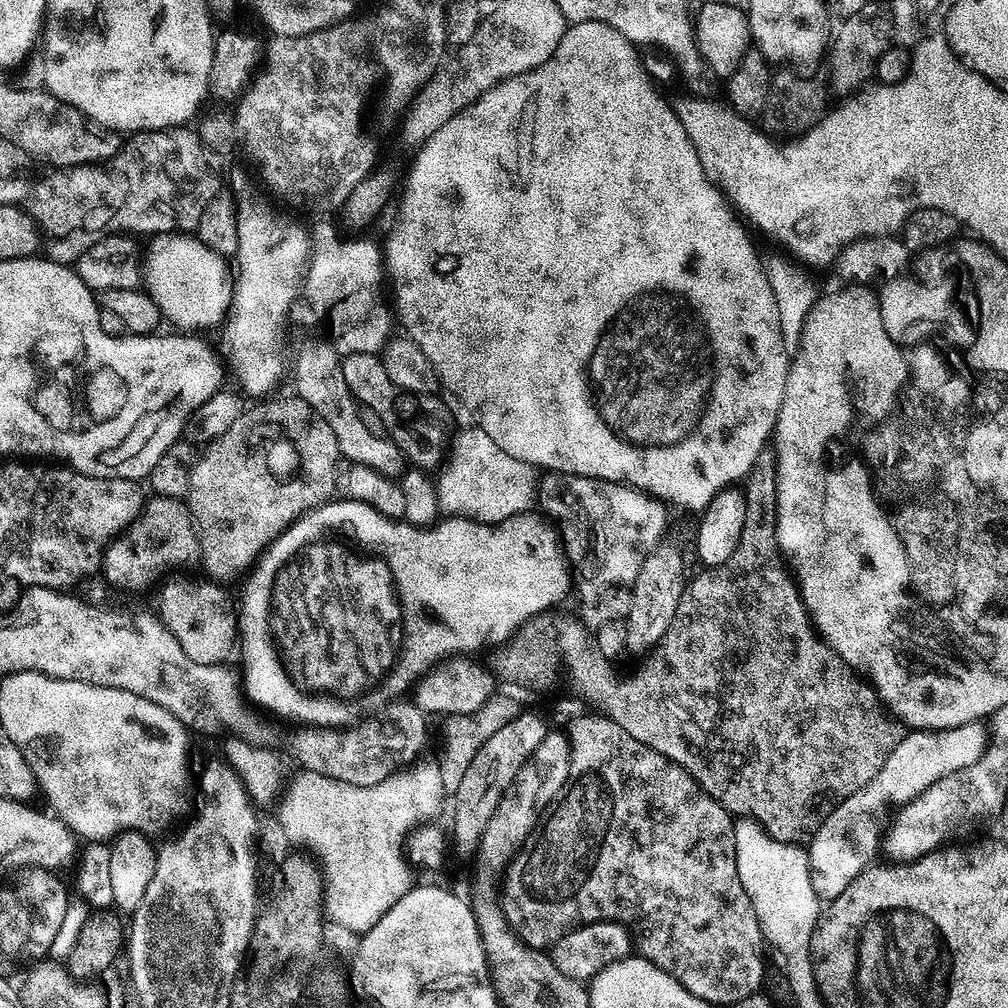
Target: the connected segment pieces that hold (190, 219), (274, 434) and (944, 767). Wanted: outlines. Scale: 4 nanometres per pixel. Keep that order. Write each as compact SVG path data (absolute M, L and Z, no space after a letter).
M181 126L178 128L159 128L153 132L133 132L123 141L120 151L115 152L108 160L98 164L80 164L76 168L61 168L49 171L49 176L44 176L32 188L32 193L28 196L28 206L26 212L31 217L33 223L38 226L38 232L42 237L42 252L47 259L59 264L75 265L78 257L90 246L94 246L98 241L105 240L107 236L117 234L137 234L136 232L148 232L147 234L159 234L175 230L192 230L199 225L202 218L202 210L215 196L221 195L220 188L220 160L217 153L202 142L199 131L191 127Z
M289 394L289 396L282 397L281 400L272 399L268 398L263 402L253 403L256 404L253 408L252 405L245 407L244 413L230 425L230 430L226 430L226 434L222 434L216 440L208 441L203 451L197 455L196 463L190 470L190 482L188 483L188 495L186 497L188 512L198 529L199 559L204 560L205 570L212 575L209 577L216 582L232 580L239 572L241 574L247 573L260 559L268 545L273 544L295 520L299 520L305 512L310 512L313 508L319 508L320 505L329 503L334 496L332 491L336 488L336 463L341 463L342 460L338 450L338 442L334 438L334 430L330 430L330 426L326 426L323 418L300 396Z
M977 722L963 724L958 728L948 728L944 732L912 730L903 736L894 754L886 758L886 766L882 766L882 770L874 774L870 783L859 788L854 794L850 794L842 803L837 804L835 810L824 819L822 826L818 826L818 830L807 845L808 869L812 871L812 886L816 897L821 902L830 902L838 898L838 894L842 894L842 890L846 890L846 886L850 886L850 882L854 882L854 878L858 878L864 873L865 868L873 863L872 858L876 854L876 839L880 836L879 830L876 829L876 820L872 817L875 812L882 811L888 803L896 804L895 806L906 805L915 796L921 796L927 788L934 786L934 782L966 766L974 766L974 762L982 758L984 749L988 746L988 734L989 729L983 723Z

